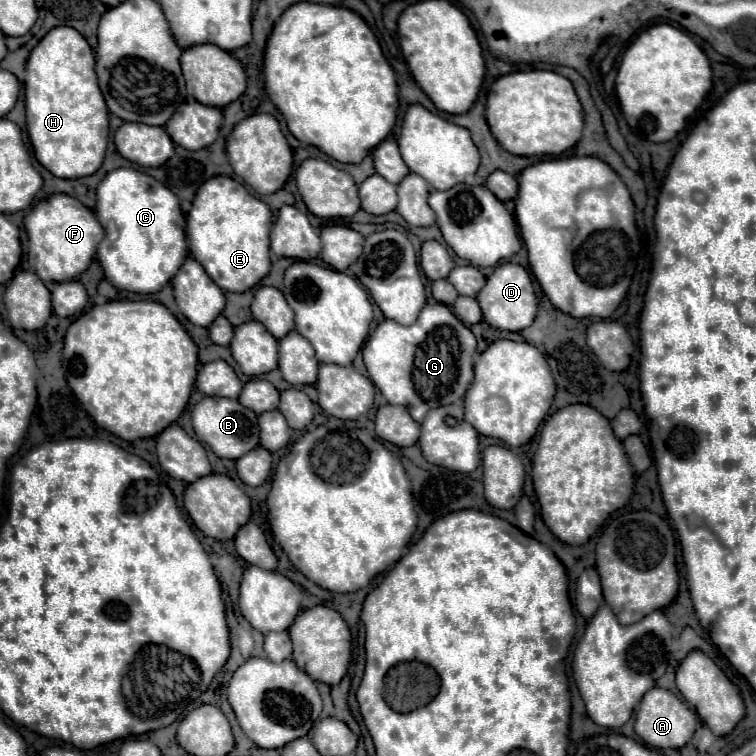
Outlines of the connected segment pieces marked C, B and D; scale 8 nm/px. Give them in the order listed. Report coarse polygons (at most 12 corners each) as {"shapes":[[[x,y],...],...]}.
{"shapes":[[[136,169],[96,191],[98,261],[158,293],[186,259],[178,197]],[[204,397],[192,425],[214,455],[258,445],[258,417],[236,399]],[[502,263],[478,293],[484,321],[502,331],[530,327],[532,279]]]}

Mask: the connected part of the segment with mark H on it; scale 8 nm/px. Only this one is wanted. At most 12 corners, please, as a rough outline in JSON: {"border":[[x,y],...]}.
{"border":[[54,27],[26,63],[26,123],[50,173],[100,169],[94,52]]}

